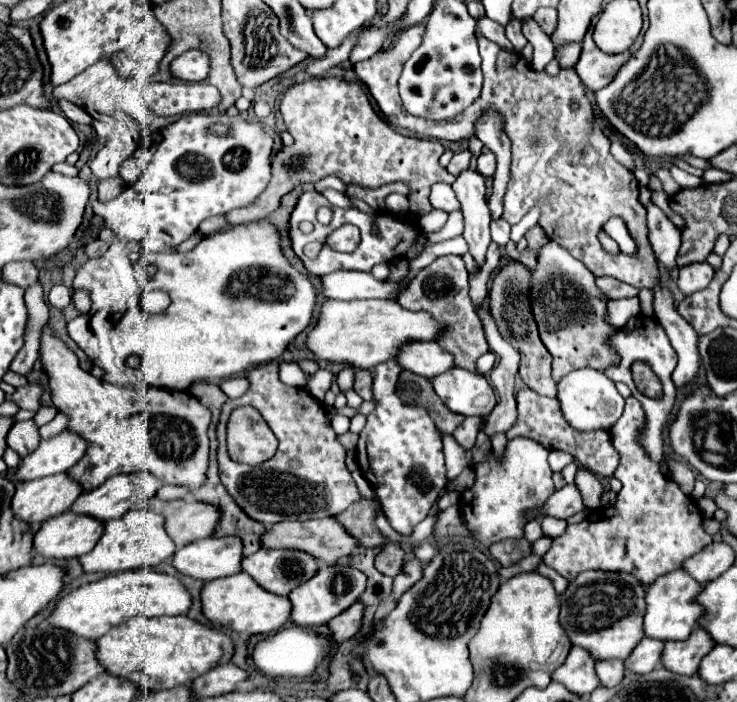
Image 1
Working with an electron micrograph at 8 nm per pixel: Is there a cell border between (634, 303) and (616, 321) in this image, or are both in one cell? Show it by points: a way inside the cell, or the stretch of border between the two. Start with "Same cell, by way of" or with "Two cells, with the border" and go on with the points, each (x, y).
Same cell, by way of (624, 311)

